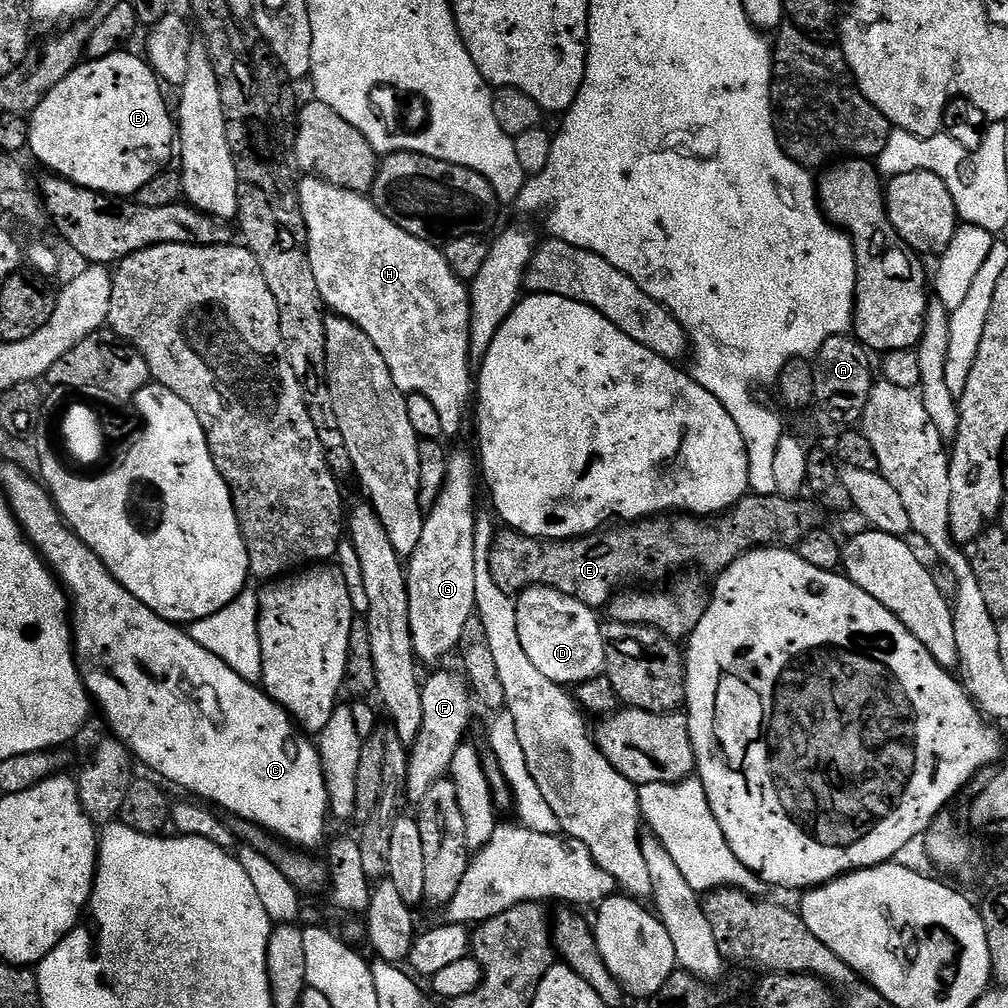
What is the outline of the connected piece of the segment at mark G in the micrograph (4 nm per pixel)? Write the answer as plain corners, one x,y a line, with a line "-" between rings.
452,452
448,458
445,484
438,494
436,505
427,512
422,526
422,539
418,550
407,561
408,597
410,598
410,634
414,642
416,659
421,665
436,664
443,656
457,651
462,638
462,626
476,611
474,598
474,530
476,529
476,480
478,484
478,460
468,452

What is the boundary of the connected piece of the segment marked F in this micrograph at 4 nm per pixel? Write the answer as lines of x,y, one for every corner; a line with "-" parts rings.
459,671
436,672
422,684
422,730
416,743
411,745
407,799
418,802
426,798
426,790
434,782
449,775
448,767
454,758
454,750
465,743
464,731
472,720
474,692
467,679

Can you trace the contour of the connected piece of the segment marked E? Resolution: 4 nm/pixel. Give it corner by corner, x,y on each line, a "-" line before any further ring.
749,494
747,496
743,496
740,499
740,501
736,504
735,508
730,508
726,512
717,512
716,515
714,515
714,516
693,516
691,514
661,514
659,516
654,516
651,518
645,518
645,519
638,520
635,522
620,522
620,523
617,523
615,526
605,526
605,527
601,528
600,531
598,531
598,532
589,532
588,535
586,535
586,536
575,536
575,538
573,540
535,540
533,538
533,536
521,536
519,532
514,532
511,530
500,530
500,531
497,531
496,537
492,539
492,549
490,550
490,558
488,559
488,561
490,562
490,574
494,578
494,582
498,582
498,586
502,586
502,590
506,593
509,593
509,594
519,594
519,593
527,590
527,588
538,588
538,587
553,588
554,590
558,590
562,594
566,594
570,598
574,598
578,602
582,602
588,608
591,608
593,610
600,610
600,609
603,609
605,607
605,605
607,605
609,603
609,601
611,601
614,593
617,590
623,589
625,587
625,585
623,586
623,584
626,583
627,580
636,580
639,578
639,576
641,576
641,578
644,579
646,583
648,583
645,585
656,586
656,585
659,585
659,584
656,584
659,582
659,580
666,579
667,576
671,574
671,572
677,571
676,573
679,573
681,570
684,570
684,569
679,570
679,568
684,568
687,566
687,564
697,564
697,566
701,568
701,570
699,569
699,571
701,573
712,572
711,574
719,574
719,573
725,572
725,570
727,570
727,568
729,568
730,565
732,565
732,563
734,563
734,561
736,561
736,559
738,559
739,556
746,555
746,553
751,552
753,548
771,548
771,547
773,547
773,548
795,549
797,547
797,545
799,545
800,540
802,538
806,538
806,534
810,534
813,530
815,530
815,528
819,528
819,527
821,527
821,525
823,525
825,523
825,521
824,521
824,517
826,517
825,513
822,511
821,507
816,503
816,501
812,498
807,498
807,500
804,500
804,499
805,498
793,498
790,496
782,496
779,494
774,495
774,496
758,496
755,494

